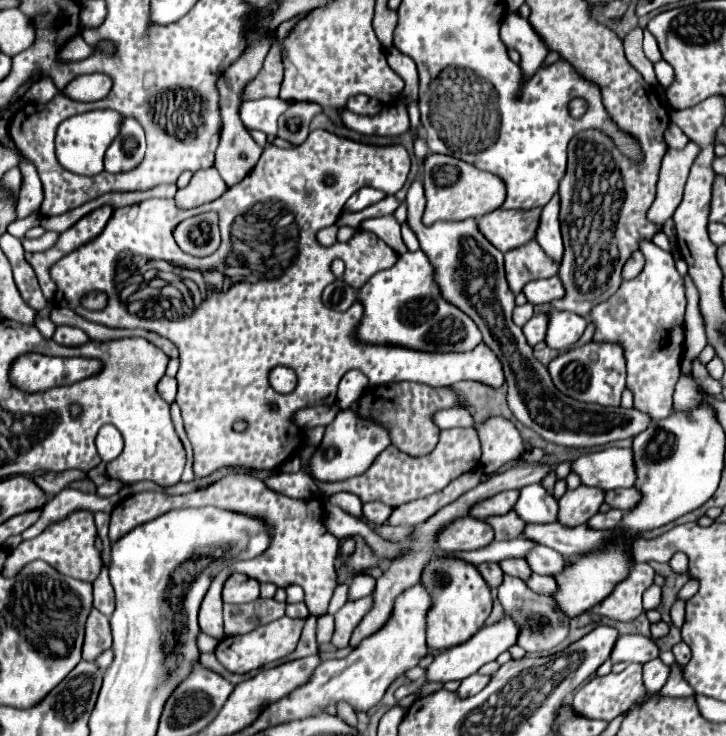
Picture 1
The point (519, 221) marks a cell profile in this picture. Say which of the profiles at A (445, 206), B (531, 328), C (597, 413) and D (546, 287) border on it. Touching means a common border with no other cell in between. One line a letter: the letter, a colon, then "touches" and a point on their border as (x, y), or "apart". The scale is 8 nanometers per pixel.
A: touches (489, 212)
B: apart
C: touches (485, 238)
D: apart

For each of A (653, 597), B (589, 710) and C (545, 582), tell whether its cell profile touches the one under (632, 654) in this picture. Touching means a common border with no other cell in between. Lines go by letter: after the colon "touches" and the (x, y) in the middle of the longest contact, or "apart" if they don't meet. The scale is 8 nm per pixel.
A: apart
B: touches (635, 662)
C: apart

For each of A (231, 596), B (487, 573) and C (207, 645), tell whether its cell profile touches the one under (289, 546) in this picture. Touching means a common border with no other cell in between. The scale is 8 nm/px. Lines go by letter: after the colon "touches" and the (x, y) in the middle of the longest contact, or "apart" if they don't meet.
A: touches (241, 573)
B: apart
C: touches (209, 634)

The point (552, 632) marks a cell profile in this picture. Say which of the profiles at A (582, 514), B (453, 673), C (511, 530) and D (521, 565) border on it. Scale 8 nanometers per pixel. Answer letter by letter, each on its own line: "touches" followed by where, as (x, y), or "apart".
A: apart
B: touches (516, 624)
C: apart
D: touches (515, 576)

